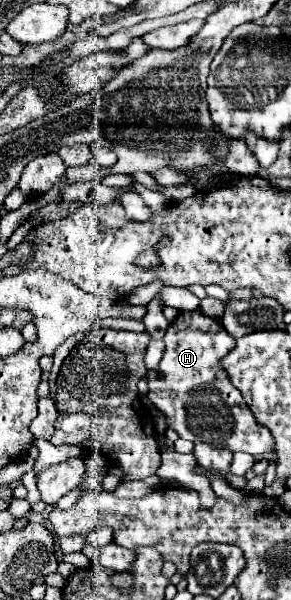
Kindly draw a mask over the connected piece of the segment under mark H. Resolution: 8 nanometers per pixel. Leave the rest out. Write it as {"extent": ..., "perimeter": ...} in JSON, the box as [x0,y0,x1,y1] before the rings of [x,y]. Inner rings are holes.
{"extent":[147,312,275,456],"perimeter":[[[181,312],[171,324],[165,334],[165,356],[159,362],[155,370],[147,372],[149,380],[149,400],[153,406],[167,416],[167,424],[185,440],[191,442],[207,442],[213,446],[229,448],[231,452],[247,452],[251,456],[259,456],[265,452],[275,450],[275,438],[273,434],[255,420],[253,412],[247,408],[247,404],[241,398],[241,392],[233,388],[227,372],[221,366],[221,358],[233,350],[233,336],[221,326],[219,320],[203,316],[201,312]]]}

